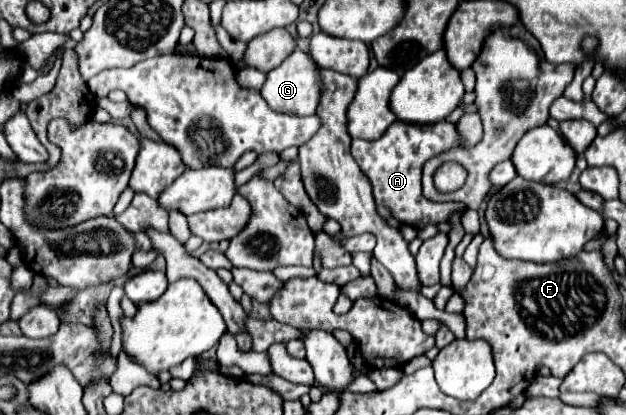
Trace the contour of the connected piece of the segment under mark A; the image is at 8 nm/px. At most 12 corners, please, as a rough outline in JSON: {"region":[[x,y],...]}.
{"region":[[396,120],[352,140],[376,204],[402,224],[448,222],[462,202],[424,198],[424,162],[458,146],[456,124]]}

